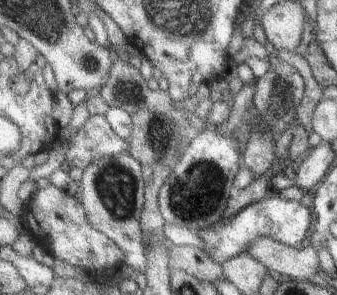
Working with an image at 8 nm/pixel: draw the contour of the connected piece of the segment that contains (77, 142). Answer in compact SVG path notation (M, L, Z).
M104 115L90 116L67 142L69 150L65 154L65 167L80 170L86 170L86 166L98 158L129 153L128 140L114 133Z

